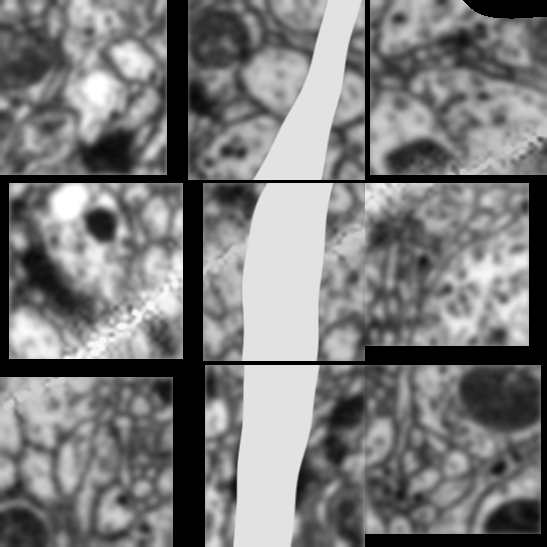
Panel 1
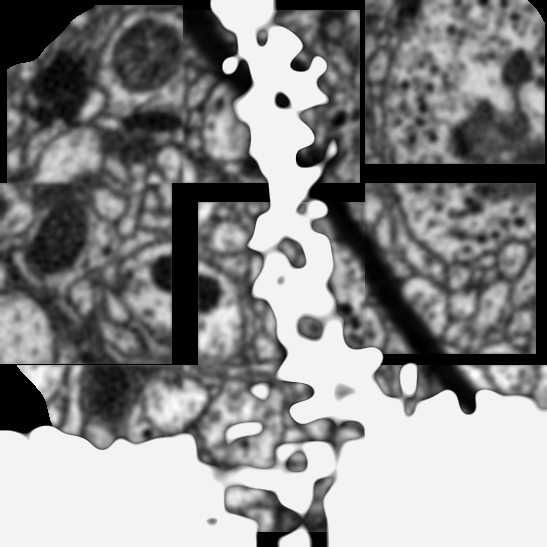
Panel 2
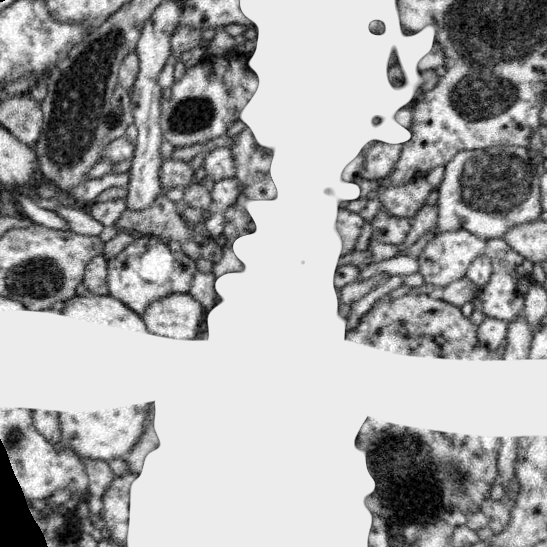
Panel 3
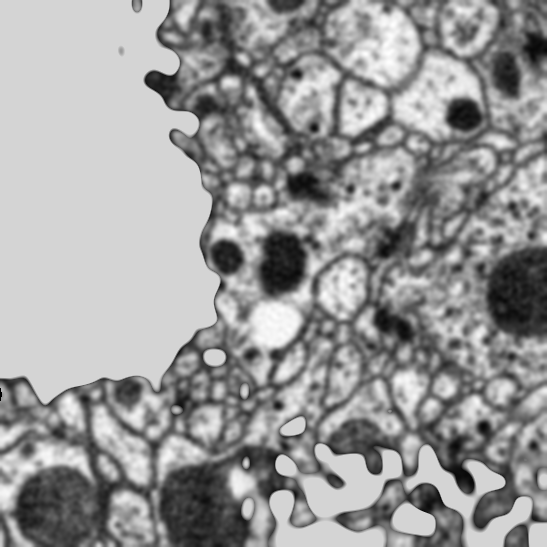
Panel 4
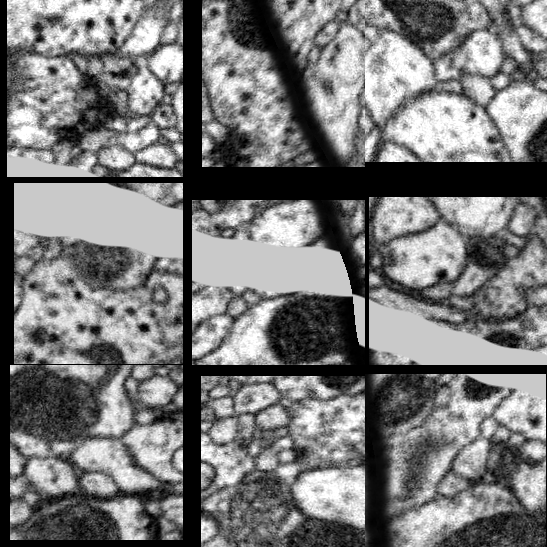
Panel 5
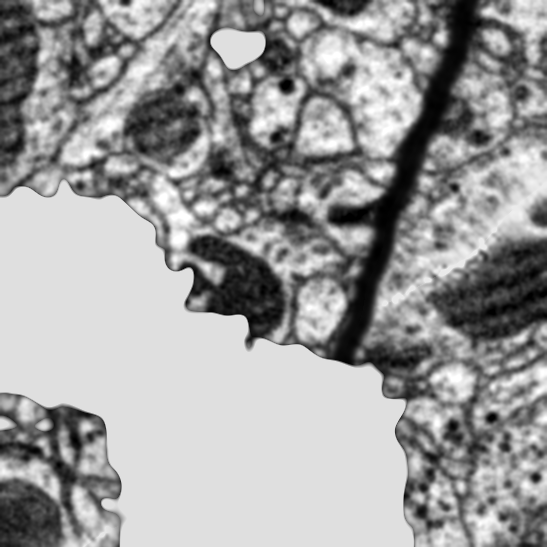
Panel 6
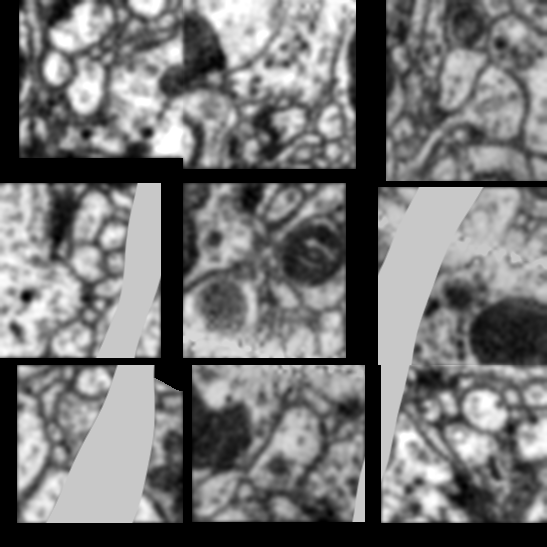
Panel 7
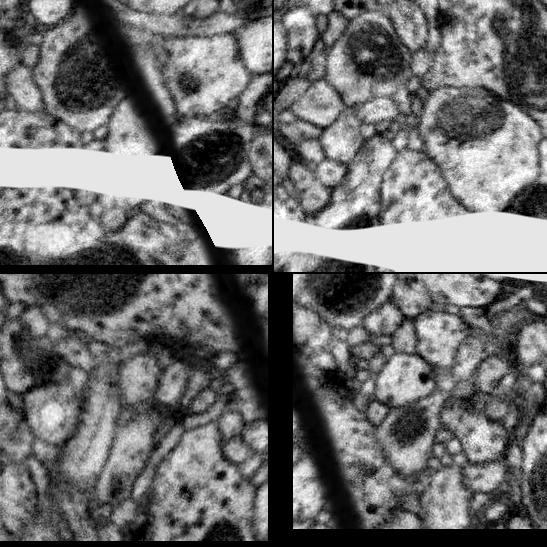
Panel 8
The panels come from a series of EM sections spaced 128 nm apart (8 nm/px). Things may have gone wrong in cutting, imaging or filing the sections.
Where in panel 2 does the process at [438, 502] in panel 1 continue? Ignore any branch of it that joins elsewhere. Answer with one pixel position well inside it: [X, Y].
[526, 287]

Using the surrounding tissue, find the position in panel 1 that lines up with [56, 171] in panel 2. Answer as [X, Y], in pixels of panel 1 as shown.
[94, 61]

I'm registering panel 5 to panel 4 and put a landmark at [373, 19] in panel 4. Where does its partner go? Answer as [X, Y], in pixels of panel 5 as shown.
[486, 153]

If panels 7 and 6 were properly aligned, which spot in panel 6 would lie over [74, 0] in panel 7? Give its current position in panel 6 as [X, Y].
[99, 444]

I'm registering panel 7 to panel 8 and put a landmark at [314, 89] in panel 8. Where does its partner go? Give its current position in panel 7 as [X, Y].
[412, 114]

